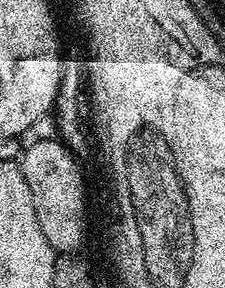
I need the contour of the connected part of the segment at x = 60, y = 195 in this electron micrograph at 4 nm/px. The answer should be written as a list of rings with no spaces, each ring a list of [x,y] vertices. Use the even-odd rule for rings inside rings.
[[[56,138],[42,140],[38,144],[27,147],[19,159],[18,165],[26,185],[30,188],[30,196],[34,200],[34,212],[38,216],[38,228],[42,228],[42,236],[46,236],[57,252],[78,250],[82,244],[83,228],[80,226],[80,212],[84,208],[80,201],[84,195],[86,183],[84,172],[75,155]]]

